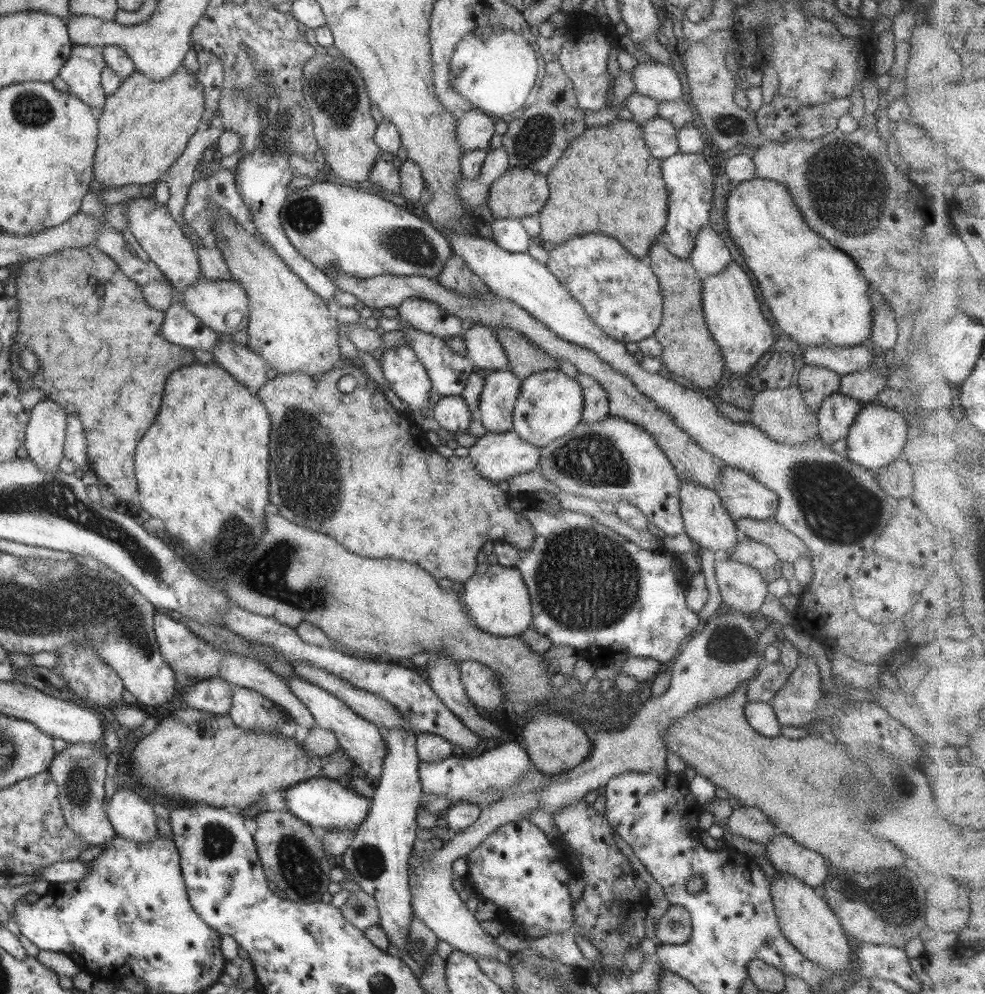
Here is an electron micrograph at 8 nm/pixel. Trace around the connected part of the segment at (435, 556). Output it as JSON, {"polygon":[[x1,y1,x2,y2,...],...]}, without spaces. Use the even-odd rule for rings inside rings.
{"polygon":[[345,364,341,368,332,367,329,372,307,376,301,372,291,372,289,374,276,374,269,379,265,385,256,392,257,400,263,404,267,414,269,414,269,466,267,468,269,502,277,508,277,515,283,516,285,520,293,524,301,524,303,528,327,534,329,538,337,540,343,548,357,556,367,556,367,558,401,558,405,562,417,565,425,570,434,579,447,578,453,582,453,587,459,587,465,582,476,569,475,556,478,550,487,542,505,541,517,549,527,549,533,543,533,528,531,524,517,512,513,512,507,506,507,492,499,489,496,483,481,477,476,472,469,457,451,456,445,458,428,444,424,436,424,430,409,418,407,413,391,407,391,404,383,396,382,389,376,385,363,371,355,368,352,364],[341,376,353,376,356,386,349,393,342,393,337,389,337,380]]}

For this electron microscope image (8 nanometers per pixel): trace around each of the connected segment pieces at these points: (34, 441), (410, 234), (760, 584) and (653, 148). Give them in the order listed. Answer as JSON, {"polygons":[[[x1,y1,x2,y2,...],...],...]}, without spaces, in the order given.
{"polygons":[[[47,398,33,407,25,430,25,448,41,472,55,472,61,462,66,416,64,408]],[[319,178,312,186,287,195,279,216,287,241,329,278,337,271,359,279,379,275,436,278,452,254,444,231,423,222,408,207]],[[717,556,713,569,723,610,746,615,769,599,767,584,753,567]],[[659,116,649,118,645,124,641,125,643,141,653,158,661,162,678,152,675,130,676,128,668,120]]]}

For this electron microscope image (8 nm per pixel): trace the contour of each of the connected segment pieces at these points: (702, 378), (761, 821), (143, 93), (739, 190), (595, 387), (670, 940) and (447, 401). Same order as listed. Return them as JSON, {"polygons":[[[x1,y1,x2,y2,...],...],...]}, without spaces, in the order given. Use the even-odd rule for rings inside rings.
{"polygons":[[[654,242,648,250,649,267,657,277,662,295,662,317,653,337,661,346,663,373,681,376,699,389,711,388,723,372,724,359,707,330,701,303,701,276,688,260,673,256,663,245]],[[740,805,728,817,727,829,727,833,730,831,731,834,764,845,778,832,757,807]],[[184,66,159,82,134,70,121,80,113,94,106,95,103,113,97,119,92,180,105,189,128,184,144,188,148,183,161,181,185,150,191,135,201,128,204,117,203,86]],[[756,177,732,184,733,188,725,200,727,231,745,266,759,284,759,292,781,332,801,347,859,346,867,341,872,333,872,305,869,302,868,282,853,259,829,245,805,225,783,184]],[[577,373,574,379,579,383,583,397,580,422,597,422,609,416,607,393,603,387,599,386,599,383,589,375,583,373]],[[669,905,657,920,654,933,657,943,664,947,685,944,692,934,690,914,681,906]],[[460,396,439,397,431,411,431,417,439,428,453,433,463,433,471,417,465,401]]]}

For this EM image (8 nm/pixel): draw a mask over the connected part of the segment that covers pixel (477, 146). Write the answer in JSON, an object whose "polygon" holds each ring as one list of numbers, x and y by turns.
{"polygon":[[477,108,465,112,457,119,455,125,455,140,463,148,469,150,489,150,489,140,493,136,495,119,487,116]]}

